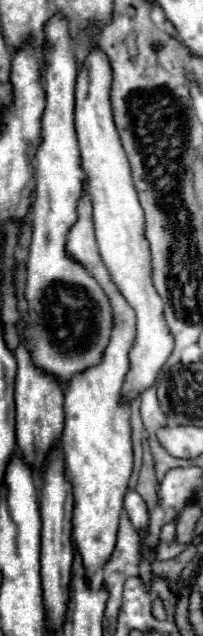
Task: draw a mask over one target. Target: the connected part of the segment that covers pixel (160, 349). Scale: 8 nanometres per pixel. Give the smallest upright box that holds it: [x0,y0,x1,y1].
[75,48,173,400]

